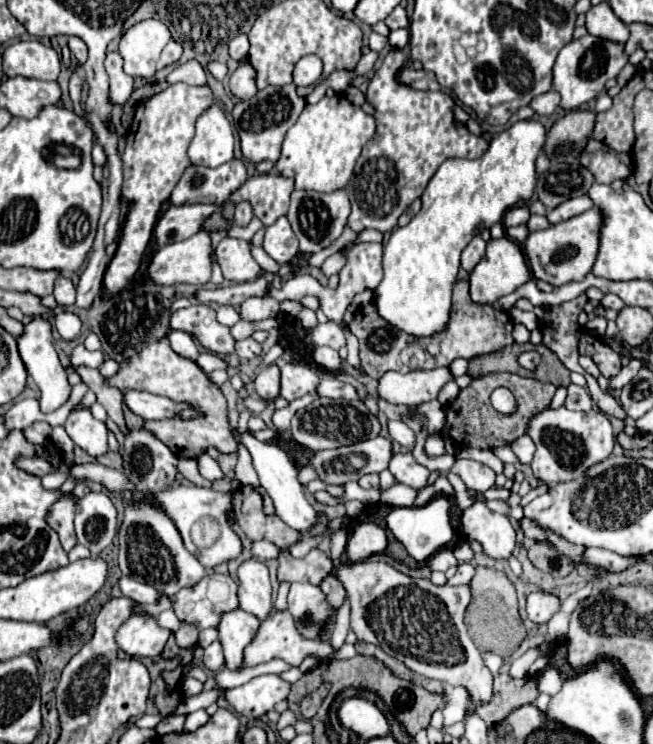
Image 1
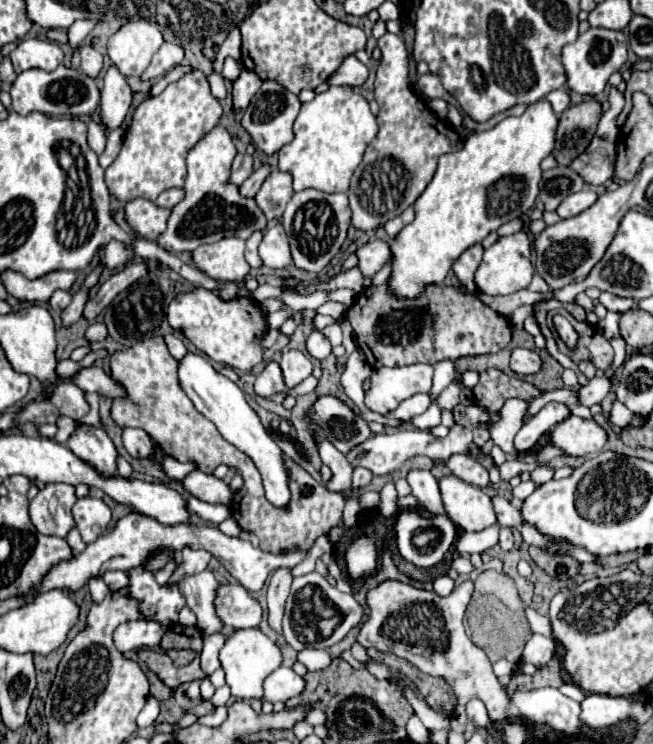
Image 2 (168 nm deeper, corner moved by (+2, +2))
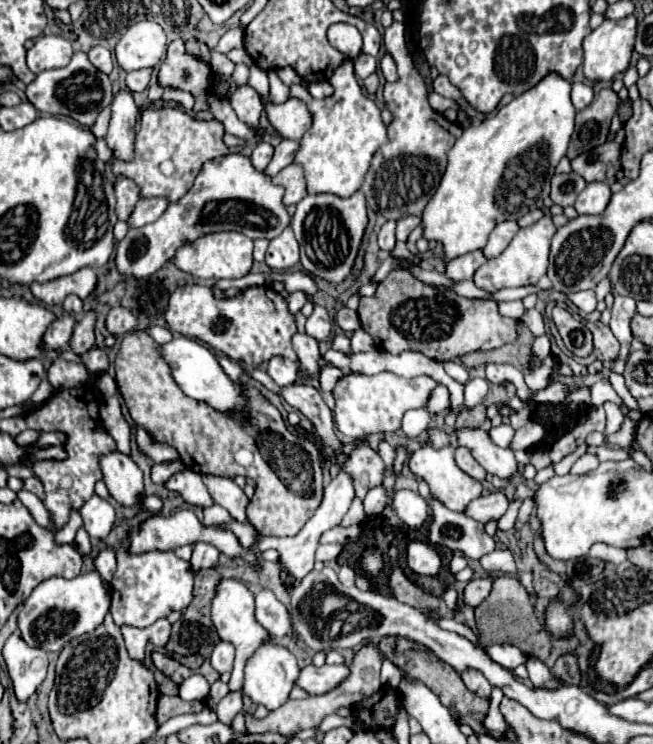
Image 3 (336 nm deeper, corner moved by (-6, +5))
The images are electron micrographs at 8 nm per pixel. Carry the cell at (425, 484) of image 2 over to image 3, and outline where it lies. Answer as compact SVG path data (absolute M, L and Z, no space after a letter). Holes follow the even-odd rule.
M434 497L432 505L432 525L430 525L430 543L442 545L452 551L464 553L464 557L480 559L482 555L494 551L494 539L484 531L484 525L464 517L462 513L450 511Z

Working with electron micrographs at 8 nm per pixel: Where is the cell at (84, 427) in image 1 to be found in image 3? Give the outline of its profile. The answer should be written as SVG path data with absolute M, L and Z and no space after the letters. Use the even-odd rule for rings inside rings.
M110 453L102 457L100 461L104 483L110 491L110 495L126 507L140 505L144 499L144 483L142 483L142 471L138 465L122 455L122 453Z

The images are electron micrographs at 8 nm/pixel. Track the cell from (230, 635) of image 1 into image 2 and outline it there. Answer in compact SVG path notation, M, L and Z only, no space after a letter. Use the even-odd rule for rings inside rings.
M258 626L256 628L240 628L234 630L220 650L220 662L226 672L226 684L232 690L232 696L238 698L262 698L262 682L264 678L282 664L282 654L278 644L268 638Z

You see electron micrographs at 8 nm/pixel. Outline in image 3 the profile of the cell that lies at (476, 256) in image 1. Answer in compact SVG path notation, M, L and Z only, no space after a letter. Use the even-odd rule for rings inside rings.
M472 251L466 255L460 255L456 259L446 259L444 261L444 275L452 281L464 281L464 279L472 279L472 273L486 261L486 257L482 255L482 251Z

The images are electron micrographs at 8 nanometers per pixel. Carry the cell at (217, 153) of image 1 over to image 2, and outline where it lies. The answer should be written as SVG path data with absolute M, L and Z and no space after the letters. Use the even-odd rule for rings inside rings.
M214 126L204 138L200 138L188 152L188 176L186 176L186 198L172 208L168 228L160 236L158 246L164 250L196 250L204 244L214 244L228 236L242 240L250 238L254 230L266 228L266 218L252 198L242 198L238 188L228 184L228 168L236 156L234 142L224 126Z

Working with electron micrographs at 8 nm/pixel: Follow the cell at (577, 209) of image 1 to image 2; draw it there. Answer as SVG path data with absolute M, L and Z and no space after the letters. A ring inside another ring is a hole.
M584 188L584 190L580 190L580 192L568 196L568 198L558 206L556 212L558 212L560 218L572 218L572 216L584 212L586 208L590 208L590 206L596 202L596 198L598 198L596 192Z

